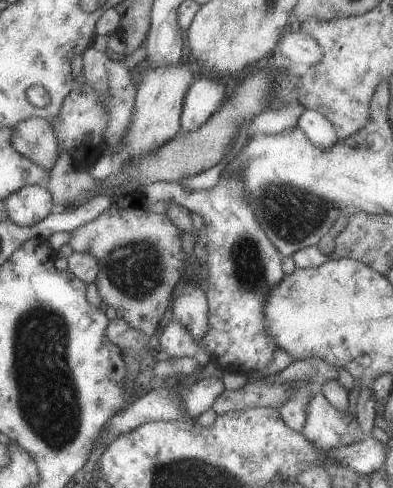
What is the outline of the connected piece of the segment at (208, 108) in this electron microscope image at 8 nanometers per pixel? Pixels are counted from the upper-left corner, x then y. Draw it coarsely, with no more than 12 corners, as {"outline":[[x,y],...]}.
{"outline":[[204,77],[188,90],[182,133],[200,129],[231,92]]}

